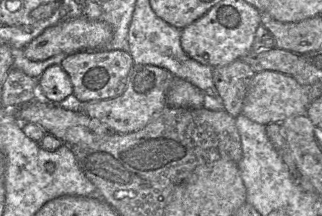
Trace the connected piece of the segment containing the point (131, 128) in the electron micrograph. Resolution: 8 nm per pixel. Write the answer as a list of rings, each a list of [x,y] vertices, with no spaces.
[[[134,64],[122,95],[112,99],[89,102],[77,107],[89,117],[106,125],[113,133],[136,132],[167,107],[165,94],[174,77],[169,71],[157,66]]]

